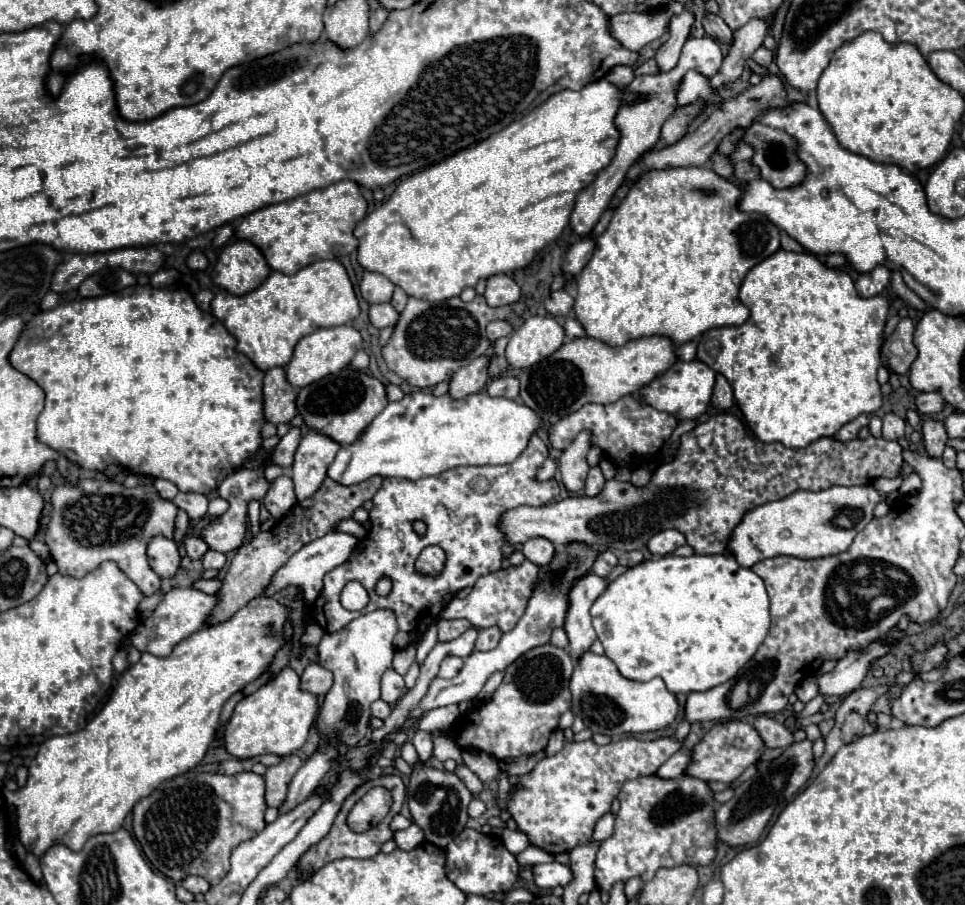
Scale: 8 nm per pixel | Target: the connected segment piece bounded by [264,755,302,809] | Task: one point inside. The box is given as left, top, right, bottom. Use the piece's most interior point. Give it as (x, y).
(277, 777)

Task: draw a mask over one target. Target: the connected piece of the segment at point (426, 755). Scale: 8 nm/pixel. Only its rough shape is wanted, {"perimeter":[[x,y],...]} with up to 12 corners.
{"perimeter":[[416,731],[412,743],[420,761],[432,757],[432,737]]}

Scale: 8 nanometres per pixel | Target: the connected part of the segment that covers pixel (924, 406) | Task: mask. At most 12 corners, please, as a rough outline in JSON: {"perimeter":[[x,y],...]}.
{"perimeter":[[920,393],[916,407],[924,415],[944,409],[940,393]]}

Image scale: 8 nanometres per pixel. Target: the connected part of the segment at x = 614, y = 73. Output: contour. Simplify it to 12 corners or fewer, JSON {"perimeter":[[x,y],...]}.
{"perimeter":[[620,65],[606,75],[614,85],[626,87],[634,79],[634,69]]}

